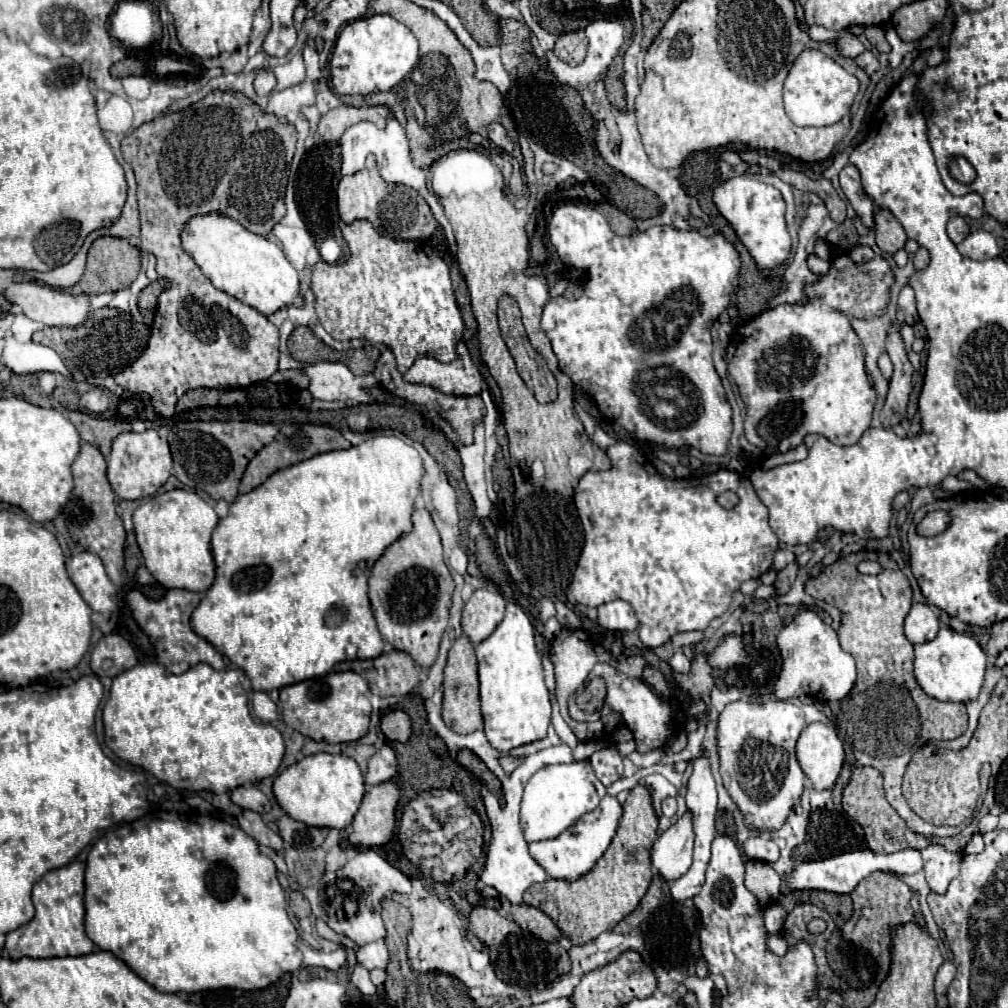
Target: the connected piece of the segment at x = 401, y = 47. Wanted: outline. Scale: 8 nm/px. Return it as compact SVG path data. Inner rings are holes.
M373 15L365 19L363 35L347 35L347 53L329 63L331 85L337 95L369 95L389 91L402 81L419 61L415 35L391 15Z

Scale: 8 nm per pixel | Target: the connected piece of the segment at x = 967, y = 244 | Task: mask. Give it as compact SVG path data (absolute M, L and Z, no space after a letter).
M977 231L967 235L959 245L957 251L969 259L993 259L999 257L1001 249L995 243L995 237L987 231Z

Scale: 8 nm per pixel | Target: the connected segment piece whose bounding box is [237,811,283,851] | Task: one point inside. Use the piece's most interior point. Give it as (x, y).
(251, 822)

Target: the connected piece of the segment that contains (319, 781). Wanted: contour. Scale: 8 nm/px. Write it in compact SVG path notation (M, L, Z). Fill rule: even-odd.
M313 753L303 761L287 767L273 783L273 793L281 809L301 823L309 823L313 827L335 827L345 829L353 821L363 793L363 775L359 765L347 755L329 755L329 753Z

